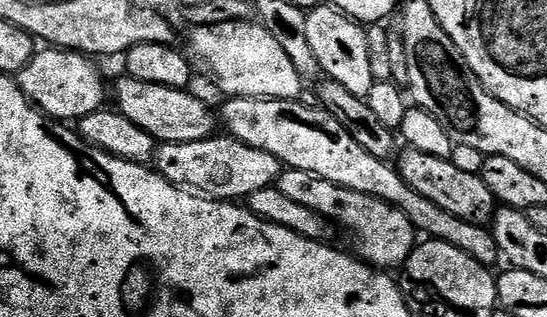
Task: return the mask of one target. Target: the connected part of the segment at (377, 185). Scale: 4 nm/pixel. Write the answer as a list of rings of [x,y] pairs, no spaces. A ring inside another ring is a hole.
[[[231,98],[223,108],[223,124],[235,139],[254,148],[269,150],[288,169],[309,172],[312,177],[340,184],[342,188],[352,188],[370,196],[378,196],[400,208],[410,218],[420,233],[428,237],[444,240],[469,254],[477,263],[495,266],[501,260],[495,237],[486,227],[470,224],[429,202],[417,194],[399,175],[394,167],[387,165],[386,159],[369,154],[351,137],[351,132],[336,116],[322,107],[310,108],[304,102],[293,100],[245,100]]]

